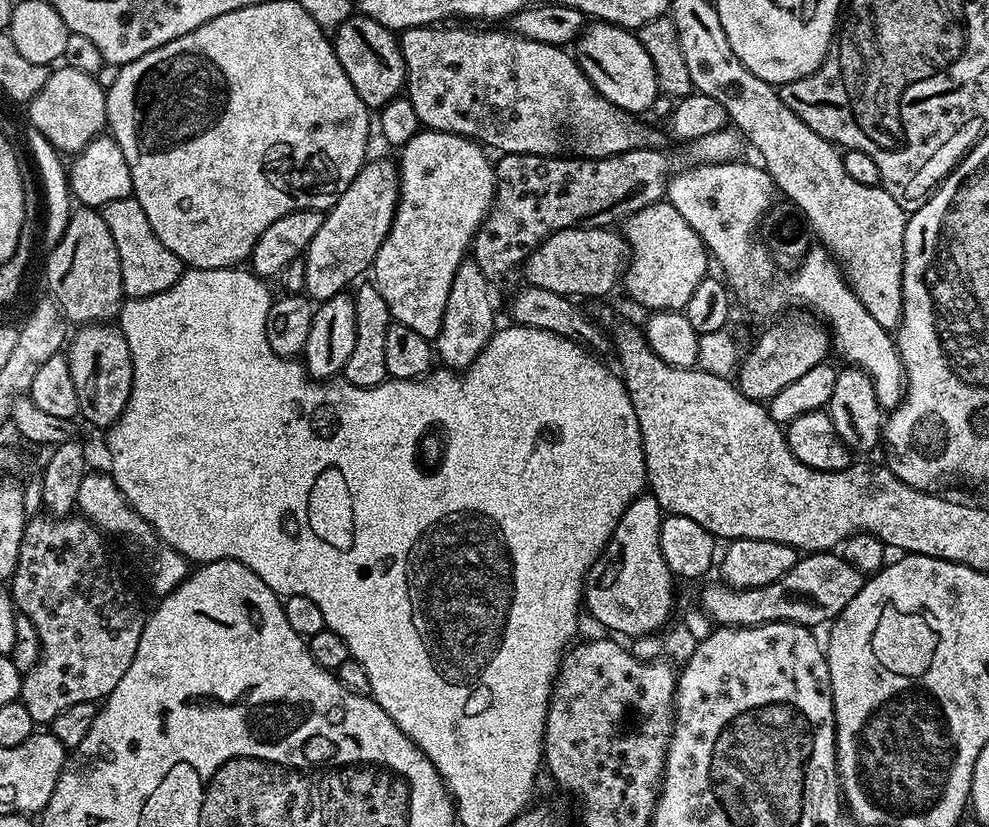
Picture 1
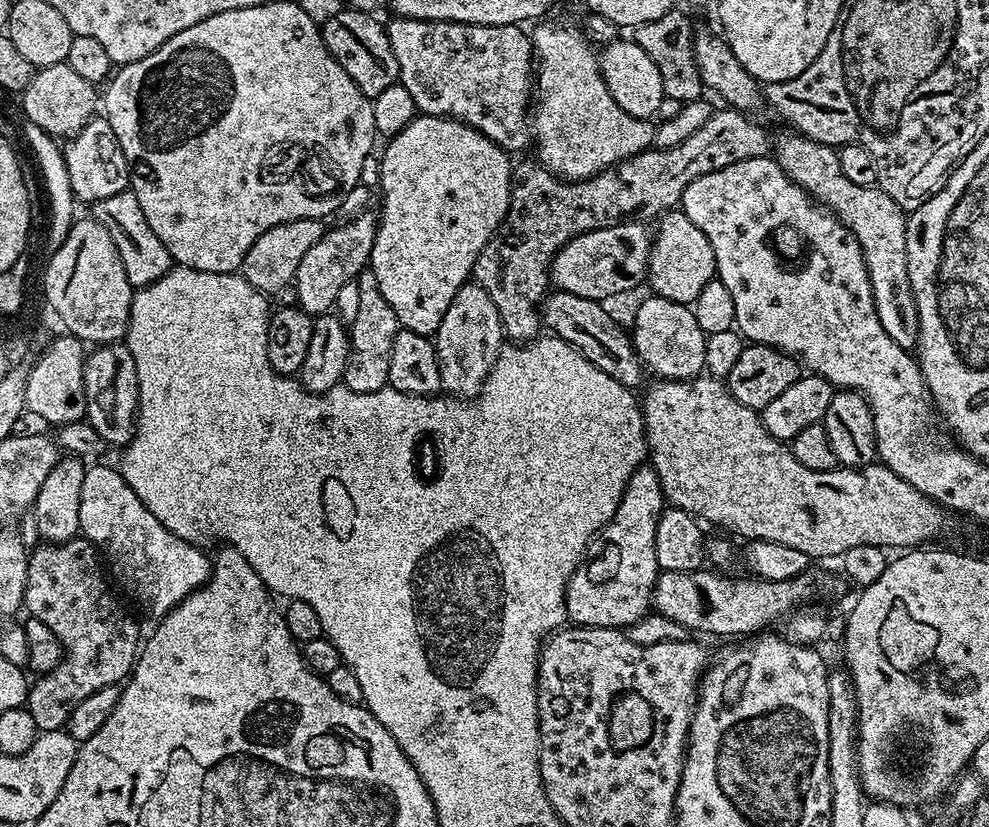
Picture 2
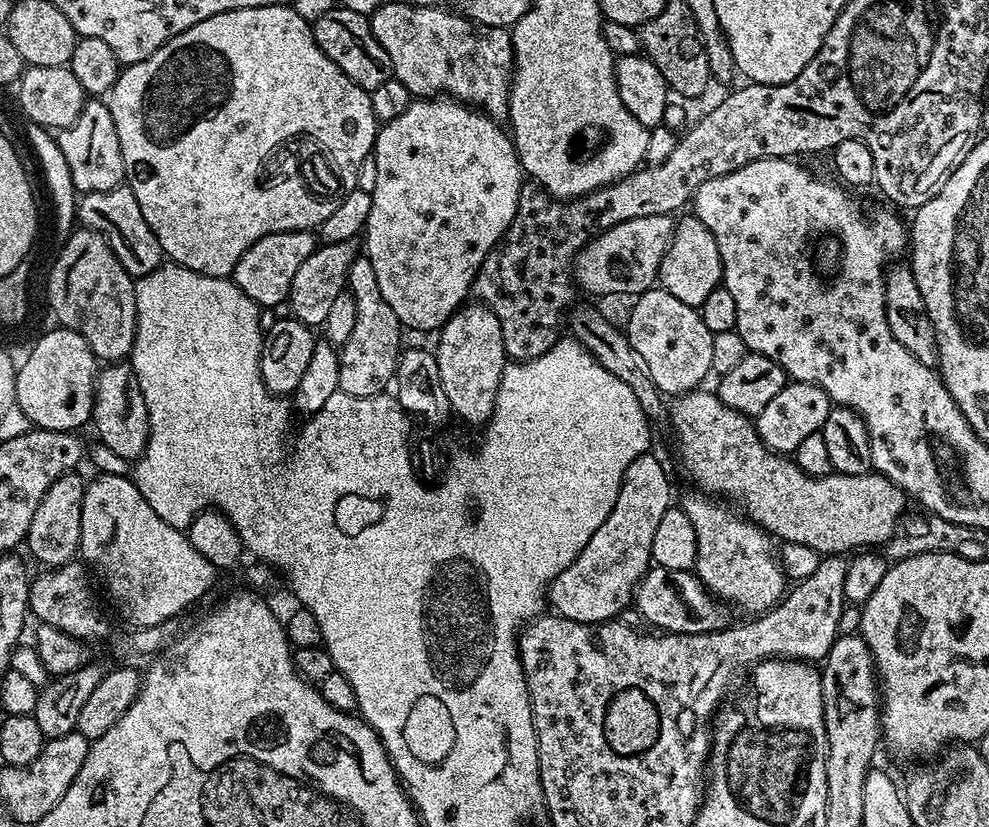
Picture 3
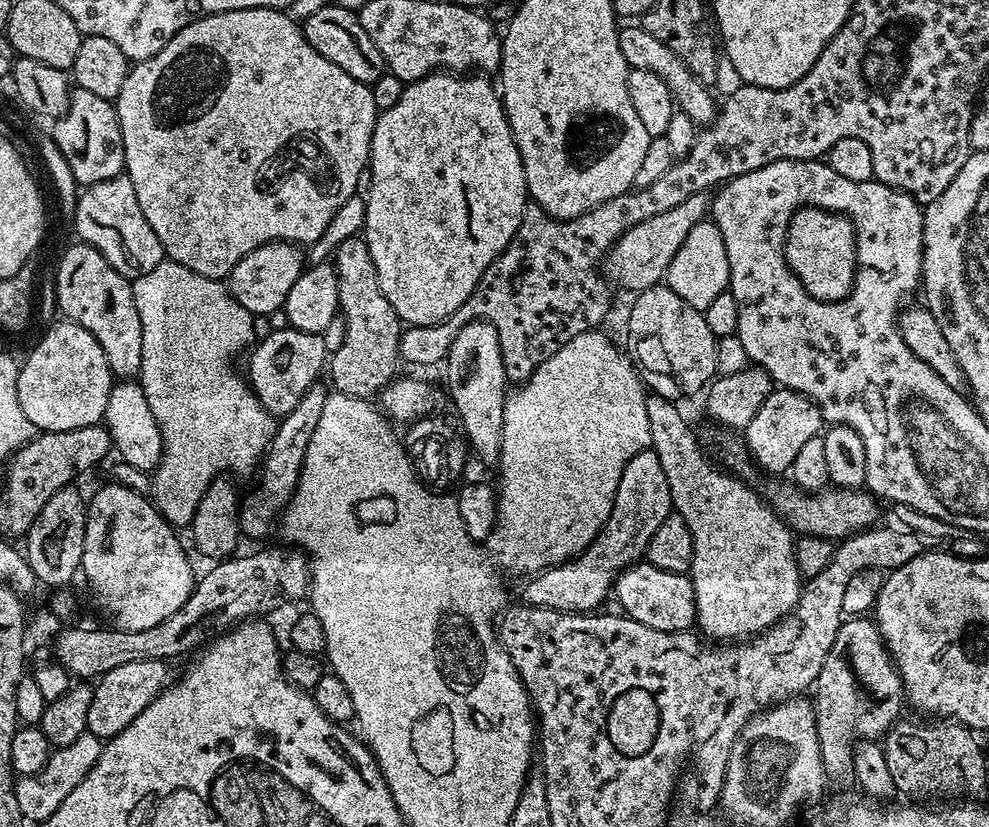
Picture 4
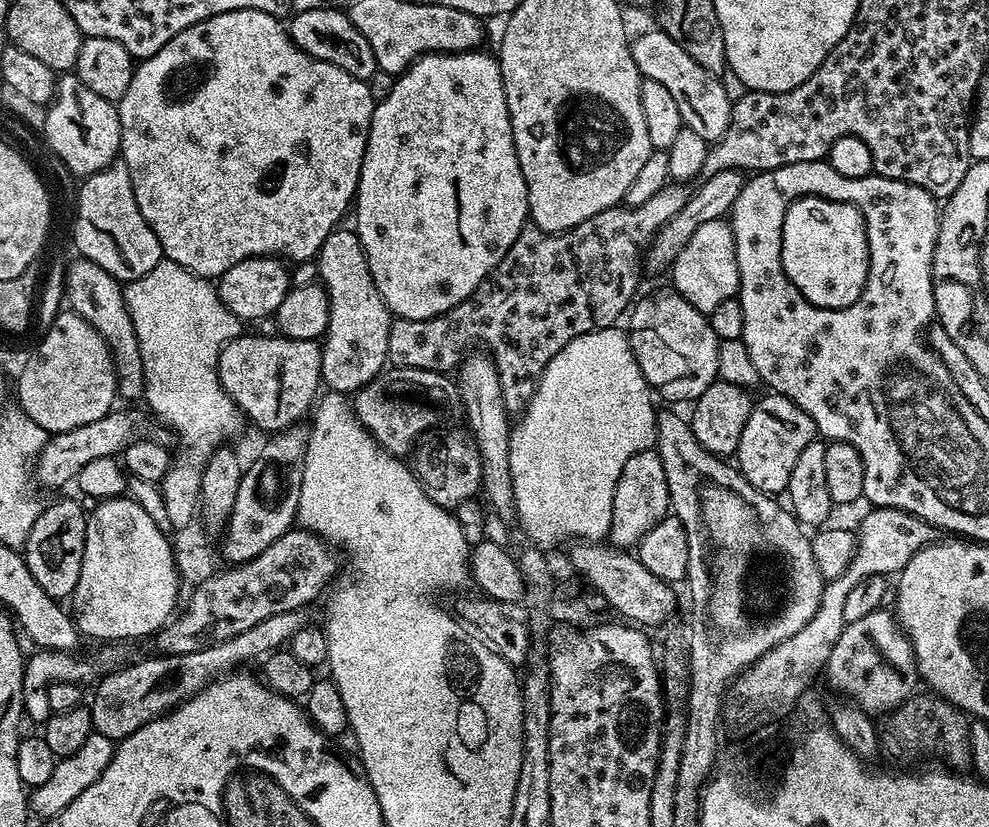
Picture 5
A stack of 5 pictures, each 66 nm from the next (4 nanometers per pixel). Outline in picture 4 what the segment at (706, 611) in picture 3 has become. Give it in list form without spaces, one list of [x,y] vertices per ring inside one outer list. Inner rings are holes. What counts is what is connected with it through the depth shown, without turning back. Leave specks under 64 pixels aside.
[[[637,562],[624,569],[616,578],[614,600],[620,603],[619,611],[650,630],[686,632],[696,624],[696,599],[694,586],[685,573],[658,570],[658,566]]]

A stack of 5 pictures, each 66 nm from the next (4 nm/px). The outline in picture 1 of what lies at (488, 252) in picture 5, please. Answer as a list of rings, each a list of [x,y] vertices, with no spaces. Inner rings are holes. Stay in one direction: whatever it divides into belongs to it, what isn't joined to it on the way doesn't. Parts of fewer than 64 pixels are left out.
[[[420,130],[399,149],[399,204],[392,229],[385,236],[370,272],[376,288],[386,298],[393,321],[408,326],[429,342],[435,341],[442,329],[443,314],[450,284],[459,264],[469,255],[472,240],[488,217],[496,193],[496,170],[489,153],[477,141],[449,132]]]

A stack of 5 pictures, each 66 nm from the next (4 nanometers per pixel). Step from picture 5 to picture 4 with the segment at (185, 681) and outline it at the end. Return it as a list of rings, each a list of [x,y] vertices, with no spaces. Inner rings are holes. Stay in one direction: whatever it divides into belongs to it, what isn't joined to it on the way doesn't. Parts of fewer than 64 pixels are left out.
[[[143,660],[142,662],[126,662],[123,666],[114,666],[105,676],[95,681],[90,710],[86,710],[86,726],[90,734],[94,734],[101,742],[113,740],[158,694],[163,692],[170,683],[169,665],[163,660]]]

